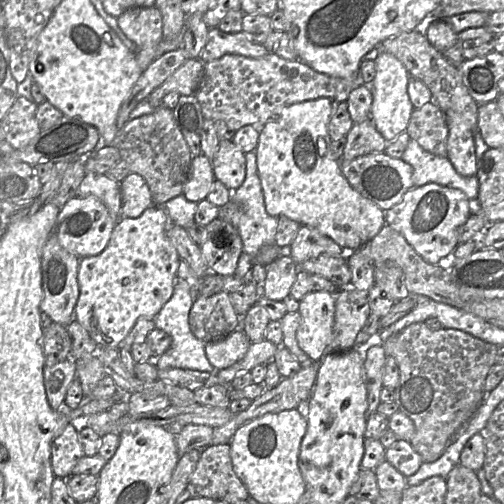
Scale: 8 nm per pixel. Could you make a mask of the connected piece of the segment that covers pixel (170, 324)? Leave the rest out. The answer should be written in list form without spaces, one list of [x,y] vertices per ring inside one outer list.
[[[176,279],[171,298],[165,303],[165,305],[154,318],[155,328],[163,330],[169,334],[172,339],[169,349],[159,357],[154,357],[152,360],[158,369],[180,368],[209,373],[215,370],[206,357],[206,343],[195,337],[189,326],[189,313],[195,296],[196,295],[193,293],[186,281],[182,279]]]

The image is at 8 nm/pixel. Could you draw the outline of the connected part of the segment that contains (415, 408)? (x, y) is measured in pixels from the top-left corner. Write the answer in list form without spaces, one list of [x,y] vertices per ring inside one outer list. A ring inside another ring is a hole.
[[[418,322],[407,326],[402,331],[389,338],[384,343],[383,349],[385,352],[385,357],[386,355],[394,357],[399,367],[400,379],[397,387],[394,389],[394,402],[398,406],[398,411],[405,414],[414,423],[415,433],[413,437],[409,440],[409,443],[411,444],[413,449],[421,456],[423,462],[434,462],[443,454],[445,448],[448,445],[450,437],[461,427],[462,423],[466,422],[472,416],[472,414],[477,410],[479,405],[486,397],[485,380],[490,369],[496,363],[496,352],[498,346],[492,343],[485,342],[461,330],[449,328],[431,330],[425,324],[425,322]]]

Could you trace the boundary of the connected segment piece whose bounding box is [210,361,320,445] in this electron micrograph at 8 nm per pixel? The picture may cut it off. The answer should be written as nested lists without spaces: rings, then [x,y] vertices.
[[[320,361],[302,366],[294,375],[282,378],[275,387],[254,399],[247,410],[236,413],[225,425],[213,428],[210,445],[229,444],[241,426],[262,415],[297,408],[310,396],[317,376],[318,362]]]

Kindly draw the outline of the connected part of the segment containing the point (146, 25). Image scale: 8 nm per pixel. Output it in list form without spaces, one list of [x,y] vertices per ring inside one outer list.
[[[135,7],[117,17],[117,24],[123,34],[134,43],[139,67],[145,71],[156,58],[156,49],[162,40],[163,23],[159,7]]]

